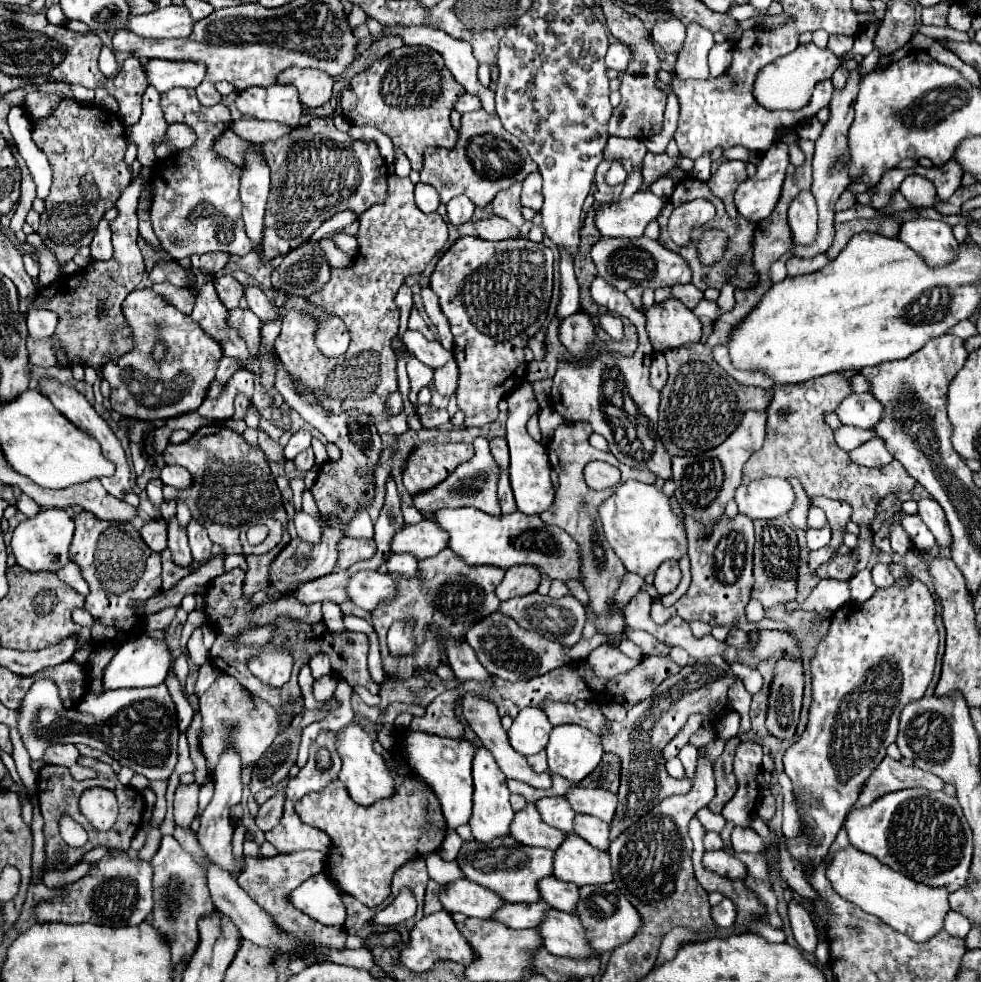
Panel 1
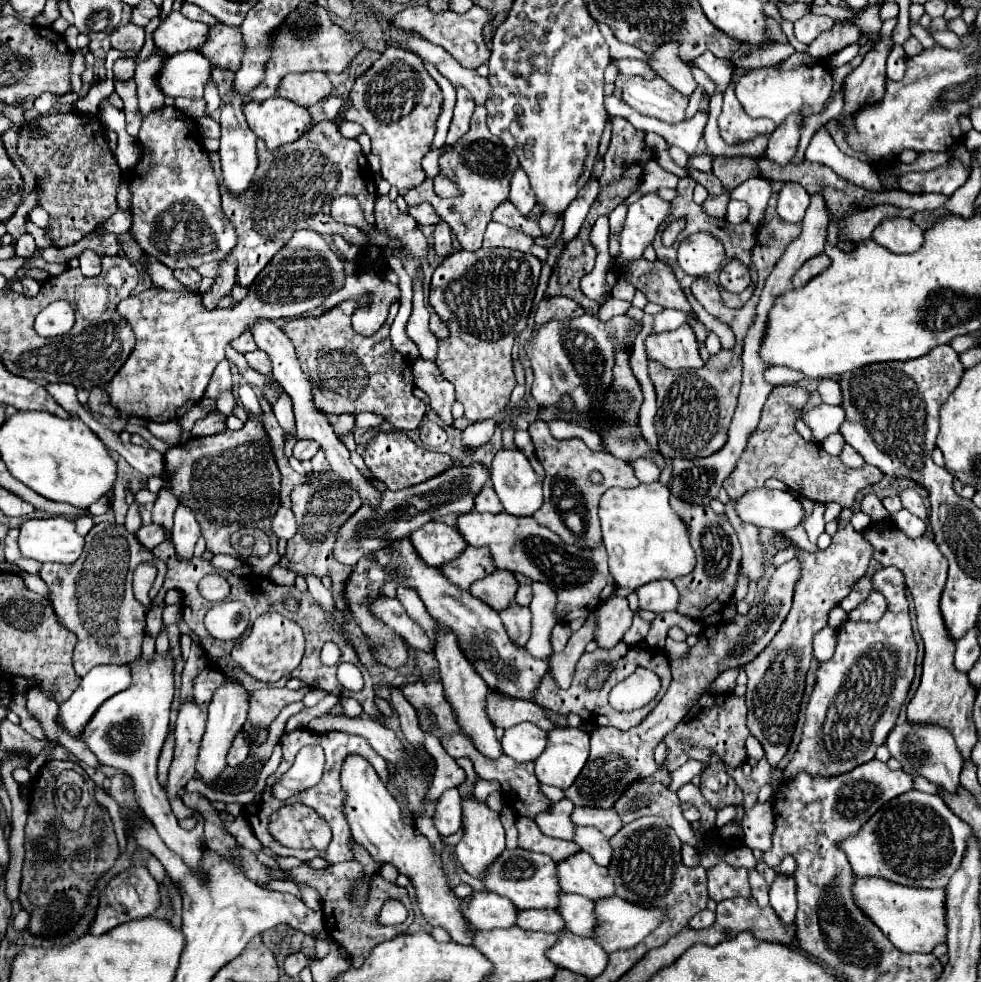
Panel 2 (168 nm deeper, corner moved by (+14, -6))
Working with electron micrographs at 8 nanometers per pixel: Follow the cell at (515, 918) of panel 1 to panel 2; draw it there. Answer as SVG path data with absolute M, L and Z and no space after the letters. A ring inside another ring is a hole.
M540 909L540 911L520 911L518 927L532 929L532 931L544 931L544 933L556 933L566 929L564 919L554 909Z

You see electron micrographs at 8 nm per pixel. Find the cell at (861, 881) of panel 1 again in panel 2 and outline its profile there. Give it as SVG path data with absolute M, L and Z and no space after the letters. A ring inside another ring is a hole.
M854 879L854 895L864 913L880 927L880 931L904 953L932 953L940 943L946 943L946 889L916 889L896 885L886 879Z

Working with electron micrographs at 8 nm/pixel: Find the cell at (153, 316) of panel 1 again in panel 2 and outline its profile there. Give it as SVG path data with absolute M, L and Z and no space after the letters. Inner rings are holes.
M296 231L292 239L276 253L276 259L260 271L256 283L252 283L248 295L236 303L232 309L204 309L200 295L190 295L188 291L164 291L160 287L152 287L142 291L140 295L132 295L118 305L120 315L132 325L136 335L136 347L120 375L108 383L106 393L112 399L112 405L118 407L120 417L142 417L148 421L178 421L194 403L204 397L204 391L210 383L210 375L214 367L224 359L226 345L240 337L244 331L250 331L256 321L276 321L276 319L294 319L304 313L320 307L324 299L342 289L344 285L344 261L330 249L330 245L312 231Z

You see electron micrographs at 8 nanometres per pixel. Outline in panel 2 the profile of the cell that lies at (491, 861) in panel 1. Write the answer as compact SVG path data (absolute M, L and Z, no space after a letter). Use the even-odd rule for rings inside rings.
M506 849L504 855L500 855L500 861L496 861L484 883L490 891L504 895L508 899L512 899L512 903L516 903L516 907L524 909L556 909L560 905L560 883L558 883L558 871L556 871L558 863L542 853L532 853L526 849Z

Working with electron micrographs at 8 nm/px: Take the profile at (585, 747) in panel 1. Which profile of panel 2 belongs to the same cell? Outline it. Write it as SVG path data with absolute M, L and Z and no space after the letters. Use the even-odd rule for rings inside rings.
M574 727L552 729L548 733L548 745L544 753L534 761L538 781L568 789L580 775L588 759L588 749L586 731Z

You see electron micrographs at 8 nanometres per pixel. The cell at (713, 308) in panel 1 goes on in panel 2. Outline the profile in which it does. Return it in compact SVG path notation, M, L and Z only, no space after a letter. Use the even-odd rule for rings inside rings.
M664 309L654 315L654 327L652 333L664 333L664 331L674 331L680 325L686 323L686 315L676 309Z

